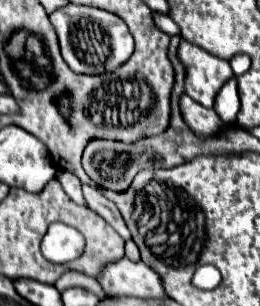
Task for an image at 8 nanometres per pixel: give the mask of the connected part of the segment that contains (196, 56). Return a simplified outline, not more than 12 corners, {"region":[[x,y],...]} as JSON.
{"region":[[183,40],[185,92],[213,108],[235,76],[229,62]]}

